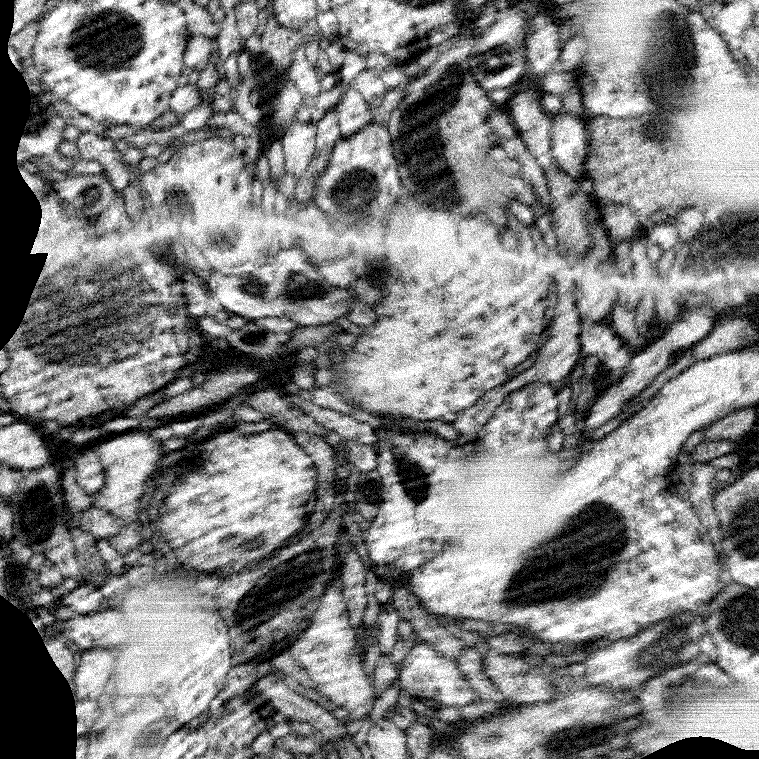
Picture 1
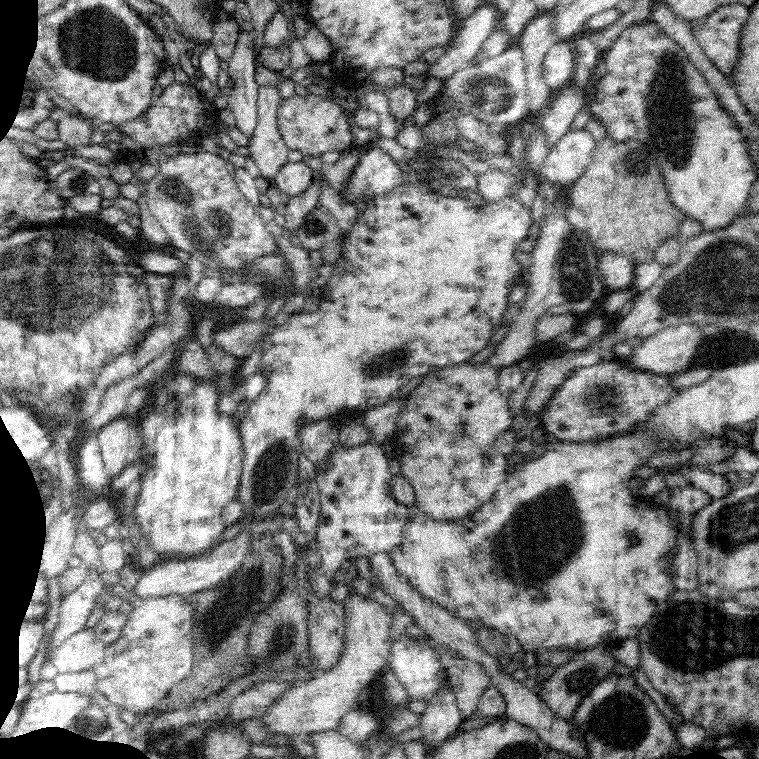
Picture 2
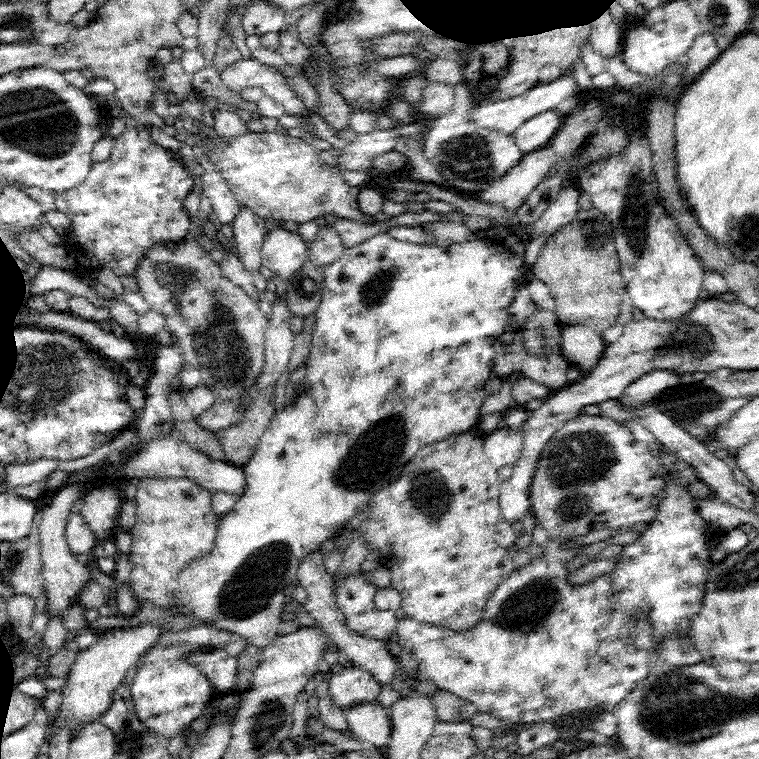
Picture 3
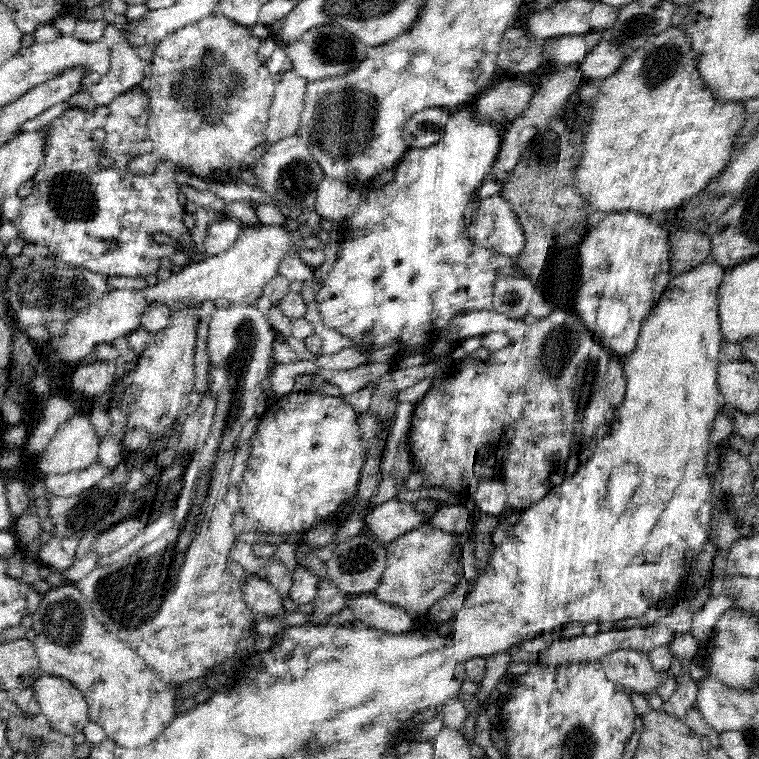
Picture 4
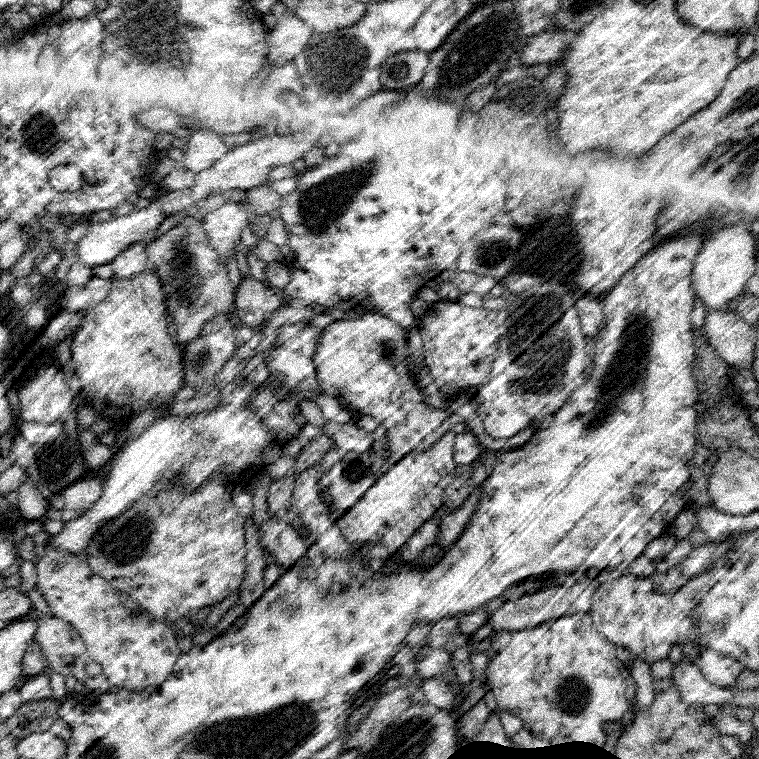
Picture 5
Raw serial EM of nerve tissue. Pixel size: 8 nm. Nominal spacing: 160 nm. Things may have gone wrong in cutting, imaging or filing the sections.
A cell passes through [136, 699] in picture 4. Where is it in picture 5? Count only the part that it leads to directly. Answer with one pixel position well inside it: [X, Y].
[132, 648]

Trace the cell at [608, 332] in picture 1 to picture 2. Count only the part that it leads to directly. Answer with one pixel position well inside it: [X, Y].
[574, 418]

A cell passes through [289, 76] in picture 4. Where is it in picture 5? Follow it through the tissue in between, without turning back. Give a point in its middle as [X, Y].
[288, 40]

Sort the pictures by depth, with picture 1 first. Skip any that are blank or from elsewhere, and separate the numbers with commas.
1, 2, 3, 5, 4

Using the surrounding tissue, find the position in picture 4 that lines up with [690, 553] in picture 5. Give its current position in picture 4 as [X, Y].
[692, 620]

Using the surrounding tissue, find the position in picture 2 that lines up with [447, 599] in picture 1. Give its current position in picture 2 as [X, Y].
[424, 603]

